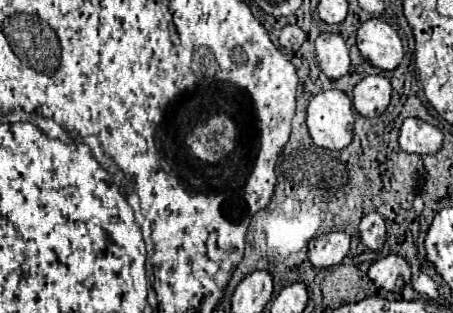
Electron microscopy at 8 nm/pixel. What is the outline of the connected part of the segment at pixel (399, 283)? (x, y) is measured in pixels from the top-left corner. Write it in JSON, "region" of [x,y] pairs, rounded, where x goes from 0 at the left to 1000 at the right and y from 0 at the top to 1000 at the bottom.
{"region":[[[857,812],[852,824],[821,837],[812,856],[812,888],[826,901],[826,914],[865,939],[883,939],[887,920],[905,901],[905,882],[909,875],[896,831],[879,812]]]}

